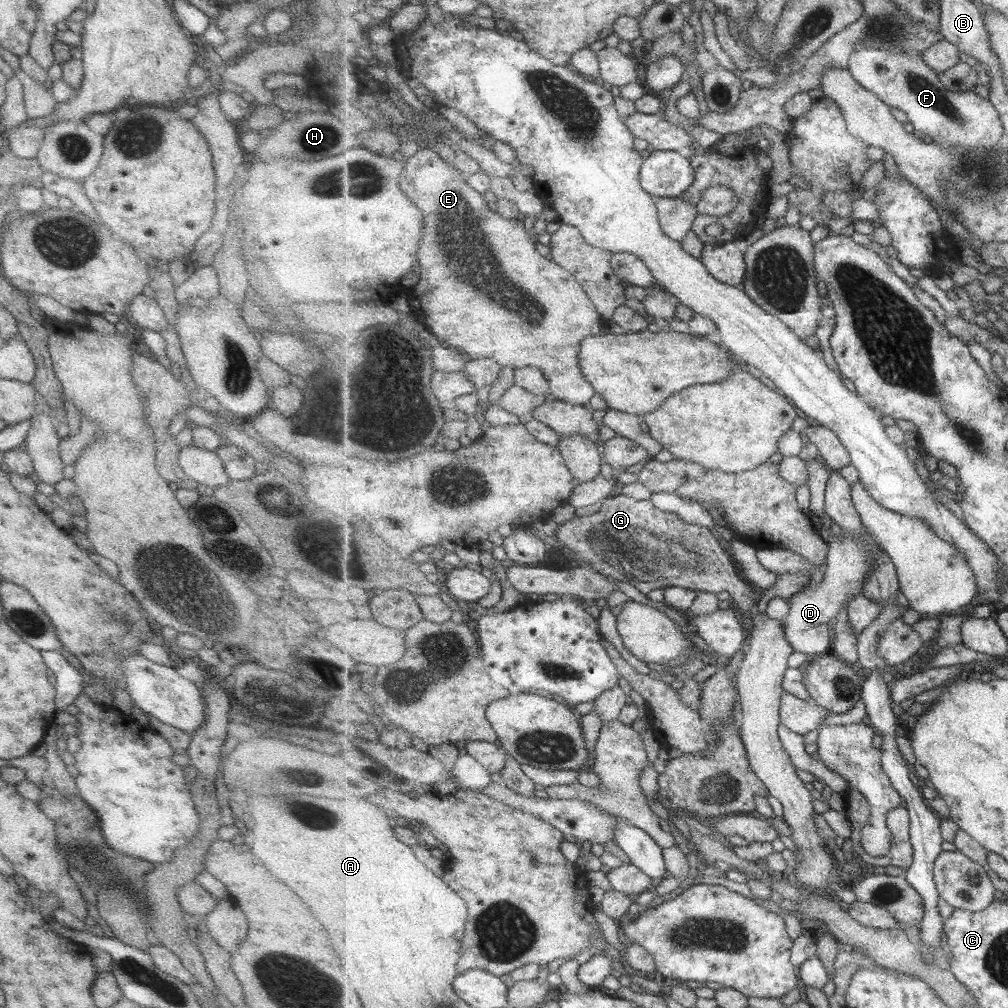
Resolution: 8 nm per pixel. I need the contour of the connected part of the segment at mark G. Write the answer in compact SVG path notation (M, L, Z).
M622 493L606 498L597 513L582 517L575 516L560 525L555 538L560 544L576 553L576 555L571 553L575 559L581 558L597 572L617 581L629 583L645 596L653 590L665 590L671 586L695 590L698 593L727 592L748 619L745 619L744 630L749 635L754 629L755 620L753 619L757 611L760 593L741 576L740 569L732 560L729 550L724 549L724 541L713 535L711 529L703 525L687 523L679 515L657 508L651 499L637 500Z

